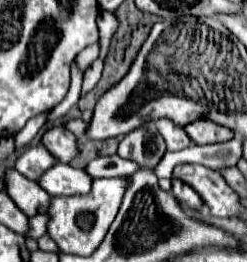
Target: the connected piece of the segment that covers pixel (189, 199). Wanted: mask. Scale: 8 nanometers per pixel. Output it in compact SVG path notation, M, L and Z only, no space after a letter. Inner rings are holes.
M172 179L172 191L174 191L174 197L176 197L182 205L186 205L186 207L190 207L190 209L194 209L194 211L200 211L200 209L204 207L202 197L200 197L190 185L184 185L182 181Z

